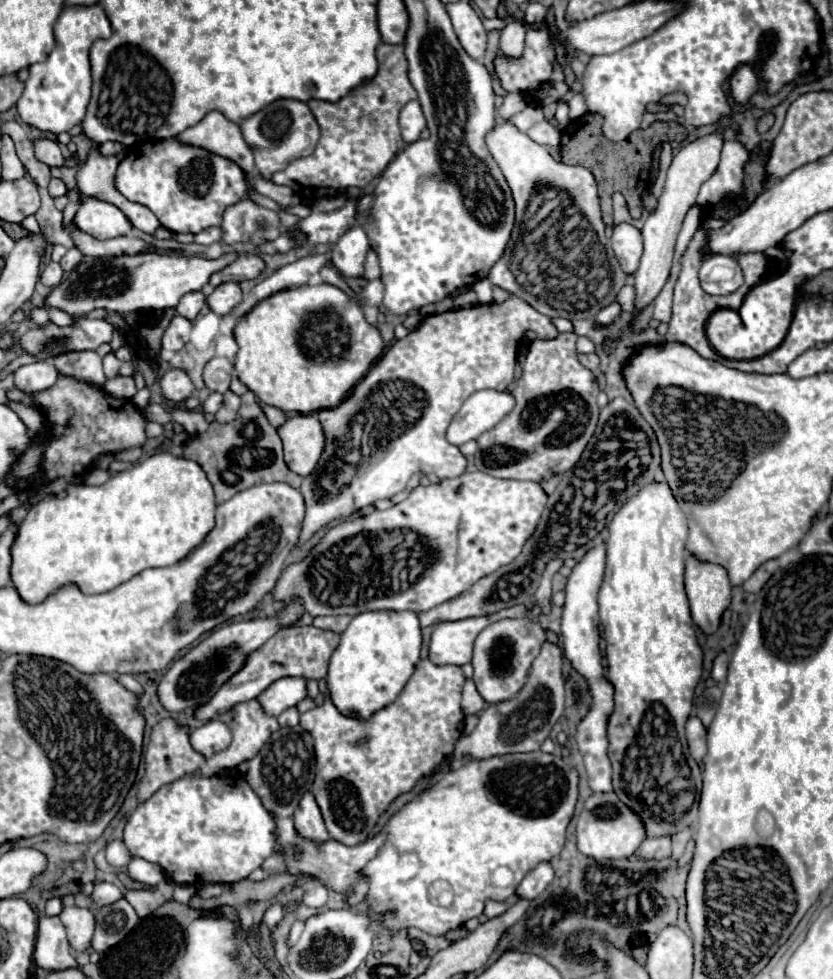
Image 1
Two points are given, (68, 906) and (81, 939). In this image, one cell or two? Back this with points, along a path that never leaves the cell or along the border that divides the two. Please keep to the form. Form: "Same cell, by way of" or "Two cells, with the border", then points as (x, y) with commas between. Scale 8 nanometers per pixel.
Same cell, by way of (74, 923)

